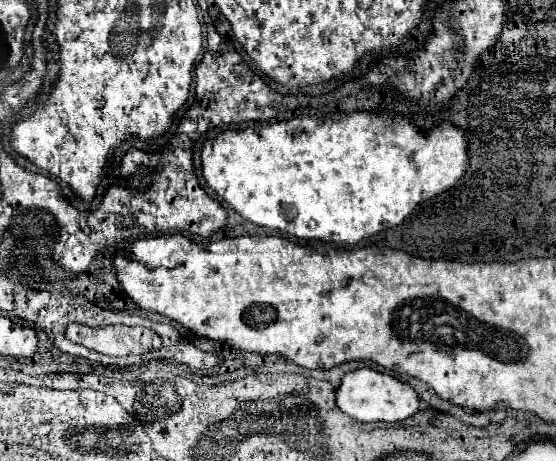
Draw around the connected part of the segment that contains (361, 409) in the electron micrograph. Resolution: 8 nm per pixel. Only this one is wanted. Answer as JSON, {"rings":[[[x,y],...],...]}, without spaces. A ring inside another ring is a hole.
{"rings":[[[357,369],[353,373],[347,373],[341,381],[341,387],[337,389],[337,407],[347,413],[349,417],[361,421],[361,423],[397,423],[405,421],[407,417],[413,417],[419,413],[419,395],[415,389],[387,373],[379,373],[373,369]]]}

